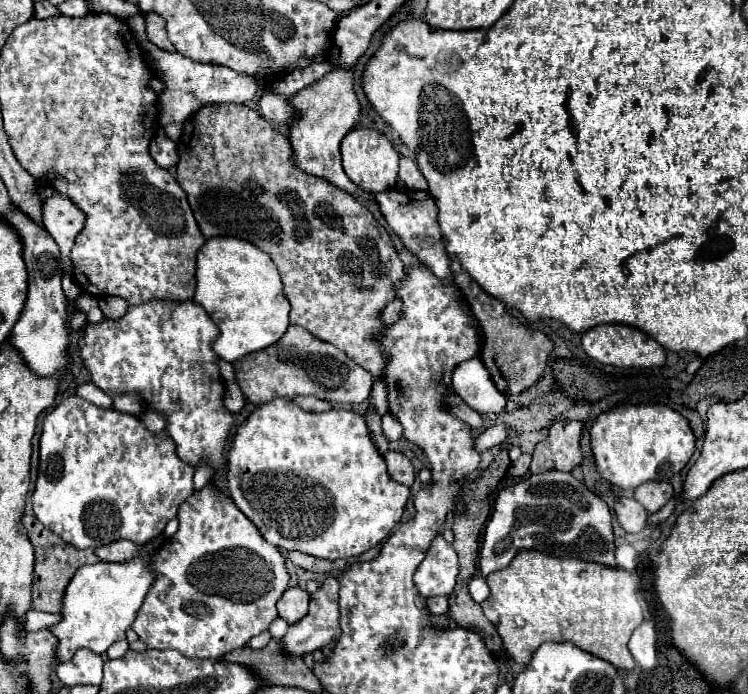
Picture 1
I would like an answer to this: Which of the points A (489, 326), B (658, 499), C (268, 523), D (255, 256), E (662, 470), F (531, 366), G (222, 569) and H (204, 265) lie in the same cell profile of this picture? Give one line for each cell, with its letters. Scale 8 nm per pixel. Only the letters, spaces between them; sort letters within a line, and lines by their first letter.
A F
B
C
D H
E
G

